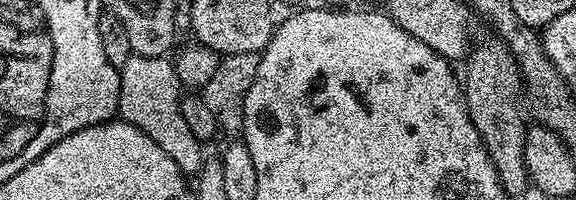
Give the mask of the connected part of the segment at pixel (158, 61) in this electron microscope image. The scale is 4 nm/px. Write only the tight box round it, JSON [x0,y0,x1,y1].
[117,54,207,176]

